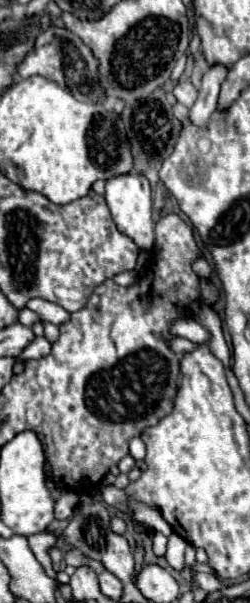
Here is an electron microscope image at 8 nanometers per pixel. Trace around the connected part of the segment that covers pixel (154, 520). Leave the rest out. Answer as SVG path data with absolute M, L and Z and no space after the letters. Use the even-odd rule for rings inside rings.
M129 501L129 505L131 505L133 515L135 515L137 521L149 523L155 531L159 531L159 533L163 533L163 535L167 535L167 537L173 533L171 527L169 527L169 523L167 523L155 509L151 509L151 507L147 507L147 505L141 505L141 503L137 503L137 501Z

